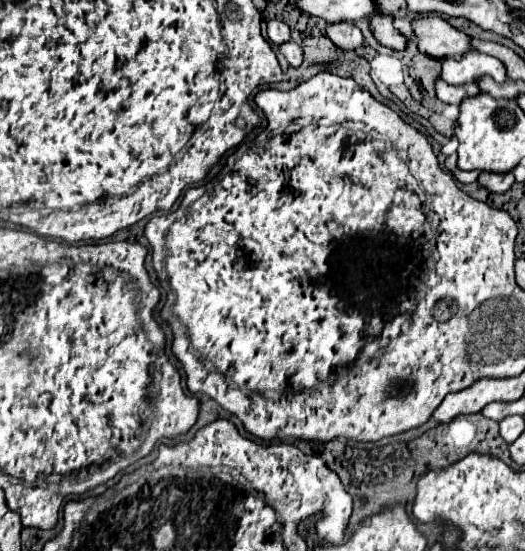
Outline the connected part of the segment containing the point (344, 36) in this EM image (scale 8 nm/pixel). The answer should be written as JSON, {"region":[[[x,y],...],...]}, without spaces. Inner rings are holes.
{"region":[[[334,23],[334,25],[328,25],[326,35],[342,51],[356,51],[356,49],[364,47],[362,31],[356,25],[352,25],[352,23]]]}

